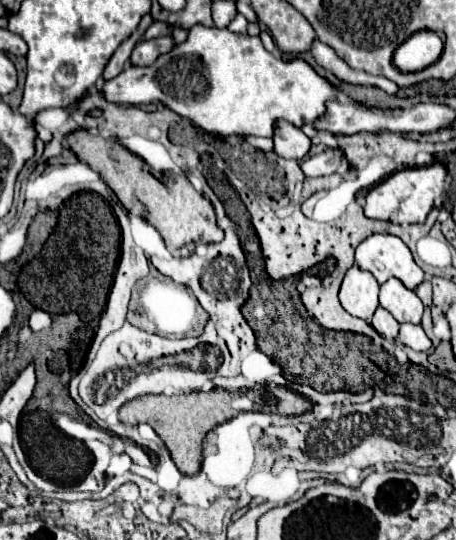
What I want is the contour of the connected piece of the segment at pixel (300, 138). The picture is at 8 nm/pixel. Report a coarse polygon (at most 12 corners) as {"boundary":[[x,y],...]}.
{"boundary":[[279,121],[273,141],[283,159],[301,161],[311,139],[293,125]]}

